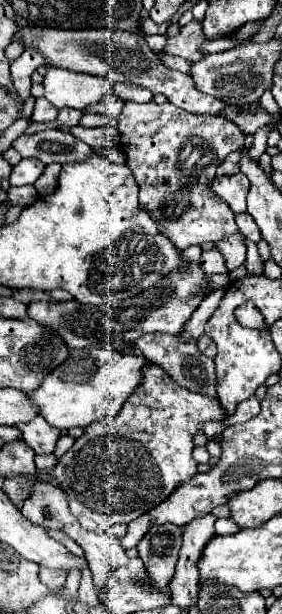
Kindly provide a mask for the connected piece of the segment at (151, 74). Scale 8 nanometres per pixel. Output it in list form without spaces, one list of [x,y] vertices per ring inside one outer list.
[[[24,27],[16,33],[26,47],[38,49],[52,67],[62,67],[68,71],[78,71],[86,75],[96,75],[110,79],[112,83],[134,83],[138,87],[150,89],[152,93],[162,93],[180,109],[202,115],[222,115],[226,101],[218,101],[206,93],[194,89],[194,79],[188,73],[178,73],[162,65],[162,61],[152,53],[142,33],[136,31],[116,31],[116,29],[50,29],[50,27]]]

